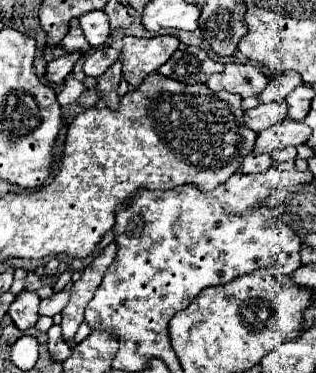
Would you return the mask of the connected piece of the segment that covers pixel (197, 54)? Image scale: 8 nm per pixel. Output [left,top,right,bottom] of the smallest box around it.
[158,46,224,84]

